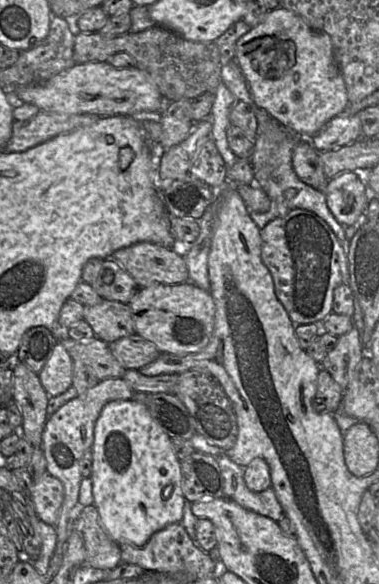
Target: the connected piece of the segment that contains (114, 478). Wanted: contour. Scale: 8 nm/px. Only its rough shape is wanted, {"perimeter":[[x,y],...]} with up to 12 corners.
{"perimeter":[[107,403],[93,505],[115,542],[182,522],[171,438],[143,404]]}

